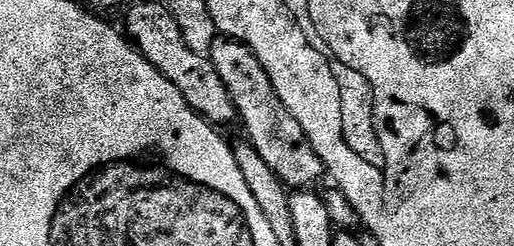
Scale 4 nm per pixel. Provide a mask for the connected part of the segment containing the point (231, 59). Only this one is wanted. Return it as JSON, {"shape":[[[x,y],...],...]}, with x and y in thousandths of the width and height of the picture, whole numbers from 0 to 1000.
{"shape":[[[436,142],[424,146],[403,220],[418,256],[418,280],[434,317],[434,337],[442,337],[442,370],[461,439],[461,472],[467,504],[477,504],[477,541],[482,585],[504,614],[504,630],[519,659],[519,679],[551,728],[551,744],[570,776],[593,776],[615,744],[623,720],[634,715],[628,646],[613,614],[605,565],[597,565],[597,533],[558,451],[558,435],[543,402],[543,386],[531,350],[531,325],[519,305],[512,256],[469,167],[455,150]]]}

